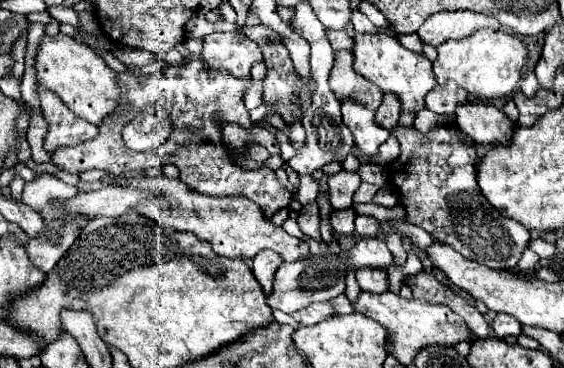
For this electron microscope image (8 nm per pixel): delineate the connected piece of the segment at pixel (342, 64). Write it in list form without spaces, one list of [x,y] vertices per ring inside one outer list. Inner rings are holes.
[[[340,50],[334,54],[330,88],[340,100],[350,96],[352,100],[376,110],[384,94],[376,88],[376,84],[370,84],[370,80],[366,80],[364,76],[358,76],[352,68],[352,62],[354,62],[354,56],[348,50]]]

